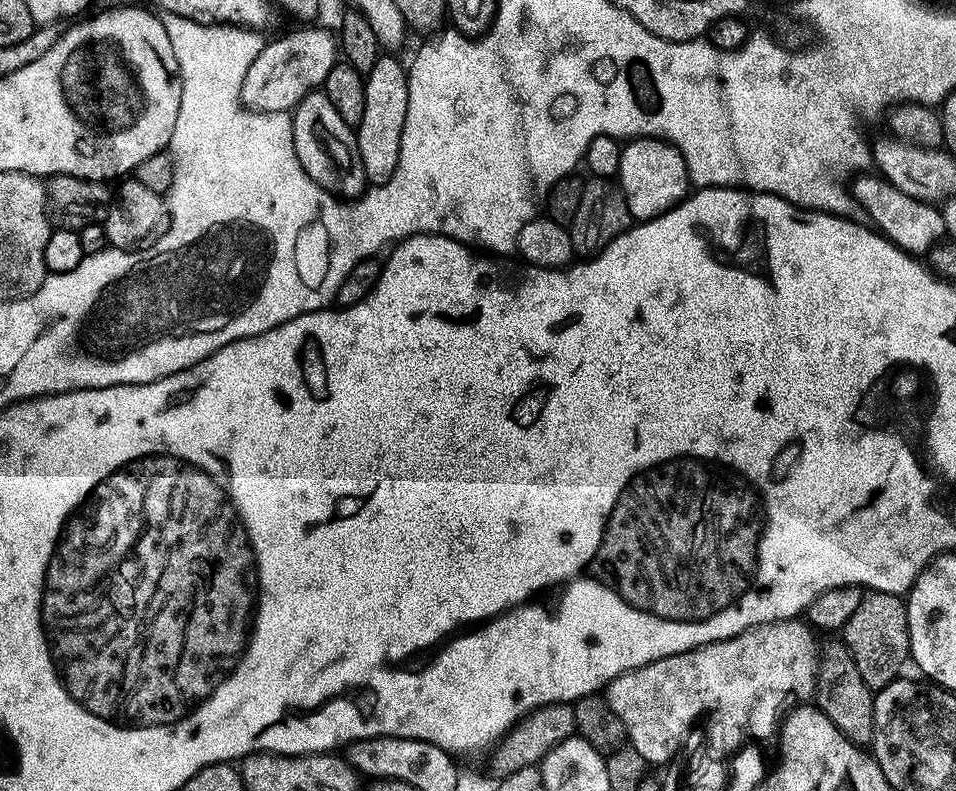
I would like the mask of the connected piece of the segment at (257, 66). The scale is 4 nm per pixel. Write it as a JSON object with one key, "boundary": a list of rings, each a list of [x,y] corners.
{"boundary":[[[298,28],[277,40],[269,39],[264,49],[250,62],[246,78],[240,87],[240,102],[253,112],[288,112],[296,107],[308,92],[317,91],[323,85],[326,74],[338,62],[338,40],[324,28]]]}

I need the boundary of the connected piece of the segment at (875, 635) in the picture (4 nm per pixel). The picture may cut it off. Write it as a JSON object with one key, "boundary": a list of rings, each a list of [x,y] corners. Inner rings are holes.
{"boundary":[[[869,591],[858,602],[858,610],[850,617],[842,629],[842,643],[848,649],[862,682],[870,689],[884,688],[901,675],[900,667],[910,660],[908,651],[908,605],[903,595],[895,596],[889,592]]]}

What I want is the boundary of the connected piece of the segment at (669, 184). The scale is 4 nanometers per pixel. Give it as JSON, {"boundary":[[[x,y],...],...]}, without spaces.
{"boundary":[[[632,138],[621,147],[618,183],[633,221],[643,222],[676,207],[690,192],[688,167],[676,145],[655,138]]]}

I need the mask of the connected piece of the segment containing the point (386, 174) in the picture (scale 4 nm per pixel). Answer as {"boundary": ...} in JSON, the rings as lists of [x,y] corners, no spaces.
{"boundary":[[[380,54],[371,61],[364,76],[366,110],[362,110],[362,122],[355,125],[357,150],[367,179],[373,185],[387,184],[398,166],[398,154],[402,146],[402,130],[406,126],[406,106],[408,105],[408,69],[395,60],[395,55]]]}

